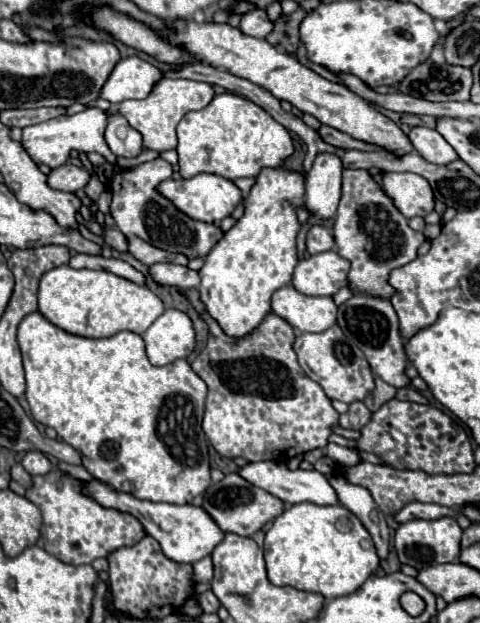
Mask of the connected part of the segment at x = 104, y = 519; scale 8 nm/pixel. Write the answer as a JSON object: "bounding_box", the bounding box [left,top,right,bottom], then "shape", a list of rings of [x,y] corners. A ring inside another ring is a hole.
{"bounding_box":[25,469,147,565],"shape":[[[51,469],[51,473],[33,477],[33,485],[25,491],[25,497],[43,513],[41,537],[47,553],[63,563],[83,565],[93,563],[97,557],[107,557],[121,547],[131,547],[147,535],[137,517],[119,509],[101,507],[91,495],[83,495],[83,485],[83,481],[69,473]]]}

